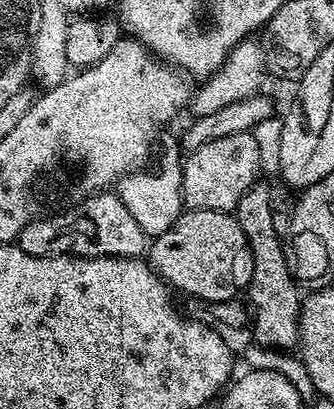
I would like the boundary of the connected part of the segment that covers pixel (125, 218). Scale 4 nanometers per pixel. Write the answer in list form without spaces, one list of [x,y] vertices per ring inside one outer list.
[[[100,193],[83,199],[80,203],[68,206],[58,213],[48,214],[46,217],[35,219],[25,229],[21,229],[17,246],[25,249],[33,257],[45,257],[46,255],[79,255],[83,259],[93,257],[129,257],[140,258],[148,250],[149,236],[133,221],[129,209],[125,209],[123,202],[119,200],[118,194]]]

